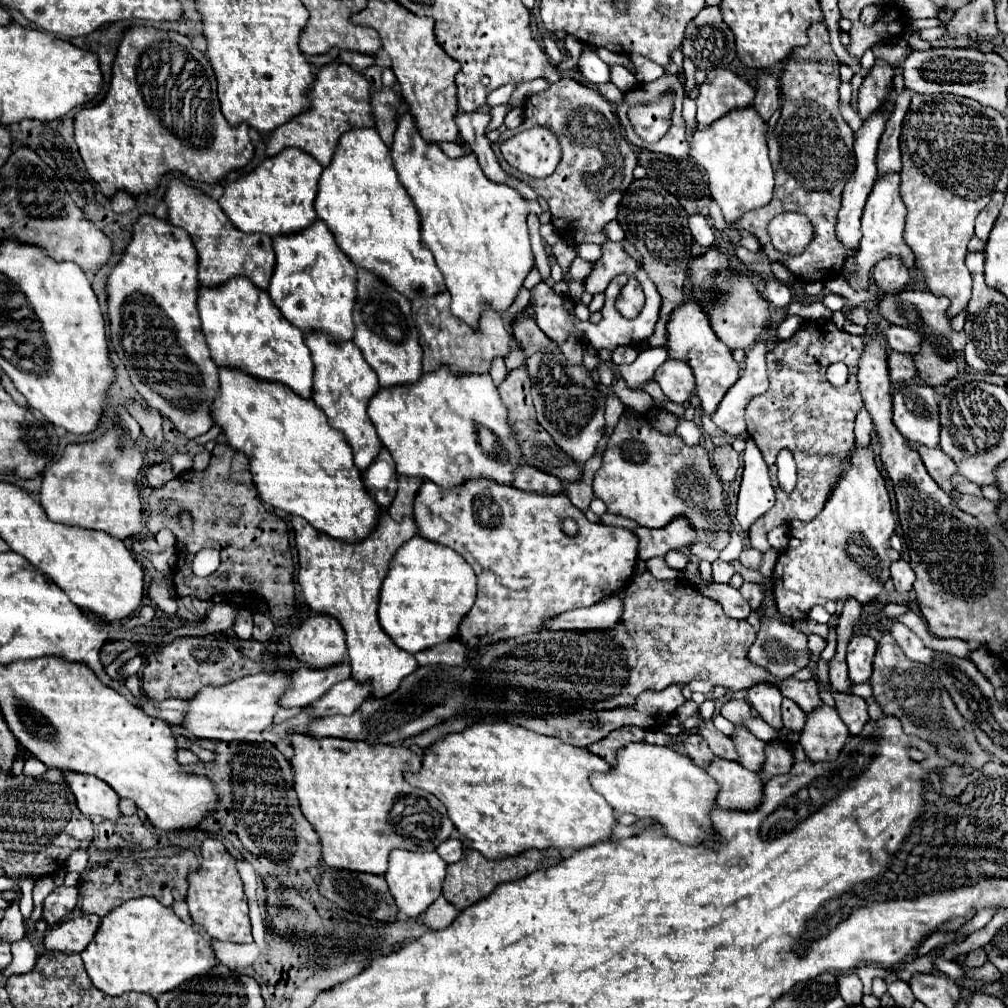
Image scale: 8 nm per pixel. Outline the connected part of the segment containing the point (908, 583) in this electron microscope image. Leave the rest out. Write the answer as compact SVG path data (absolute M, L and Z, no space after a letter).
M899 557L897 561L891 563L891 577L895 581L895 589L899 593L905 593L913 587L913 581L915 581L915 573L909 565L909 561L905 561L903 557Z

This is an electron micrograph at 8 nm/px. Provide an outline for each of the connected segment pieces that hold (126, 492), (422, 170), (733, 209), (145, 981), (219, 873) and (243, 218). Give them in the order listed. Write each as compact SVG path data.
M113 425L99 439L71 443L59 461L41 475L39 503L47 517L65 525L81 525L105 531L117 539L141 533L141 499L137 475L143 467L143 449L131 439L127 429Z
M409 111L397 117L391 157L399 181L407 189L421 215L421 241L433 253L437 267L445 277L447 291L451 293L453 315L475 327L483 303L489 303L497 311L507 309L517 297L517 291L523 285L527 273L535 265L527 233L527 213L541 209L539 203L525 201L513 187L491 181L475 159L475 153L467 153L457 159L447 157L437 143L429 143L419 135L415 119Z
M753 105L747 109L733 109L719 121L697 131L691 139L691 157L707 171L711 197L719 203L725 221L733 223L745 211L767 205L773 195L773 169L767 157L767 121L759 119Z
M153 897L125 901L105 915L81 957L93 985L107 995L137 991L151 997L159 997L183 981L191 981L191 977L201 977L219 963L211 941Z
M205 837L200 846L202 863L195 873L187 875L187 905L191 919L209 933L211 939L231 941L231 943L251 943L251 921L247 897L243 893L243 883L235 869L235 861L225 853L225 845L221 839Z
M295 147L283 149L283 153L261 161L261 165L251 173L239 177L237 181L227 181L223 185L219 205L233 225L237 225L237 229L243 233L267 233L271 237L291 235L317 219L313 201L321 171L323 167L319 161L315 161L315 157Z

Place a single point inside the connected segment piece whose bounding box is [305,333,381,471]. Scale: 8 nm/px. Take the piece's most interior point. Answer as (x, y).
(343, 383)

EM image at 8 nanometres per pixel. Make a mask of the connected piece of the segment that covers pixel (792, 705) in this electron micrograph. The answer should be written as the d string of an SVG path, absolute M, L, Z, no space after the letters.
M783 699L783 725L795 733L799 733L805 725L805 711L791 699Z

